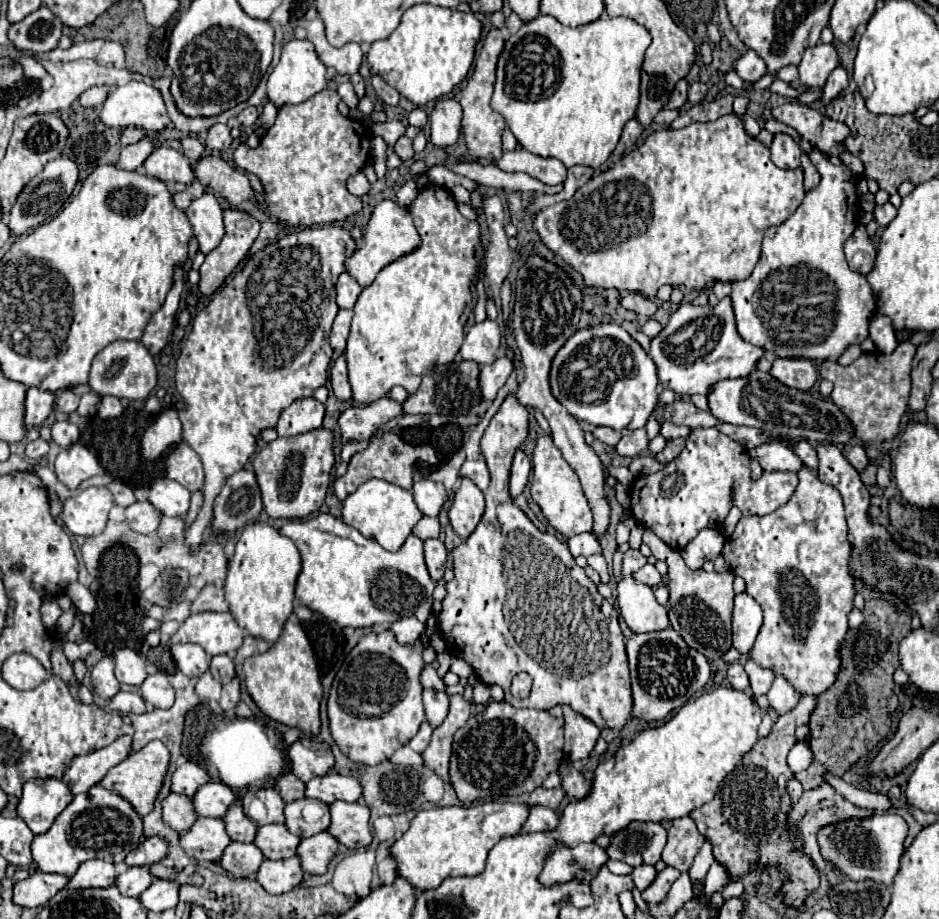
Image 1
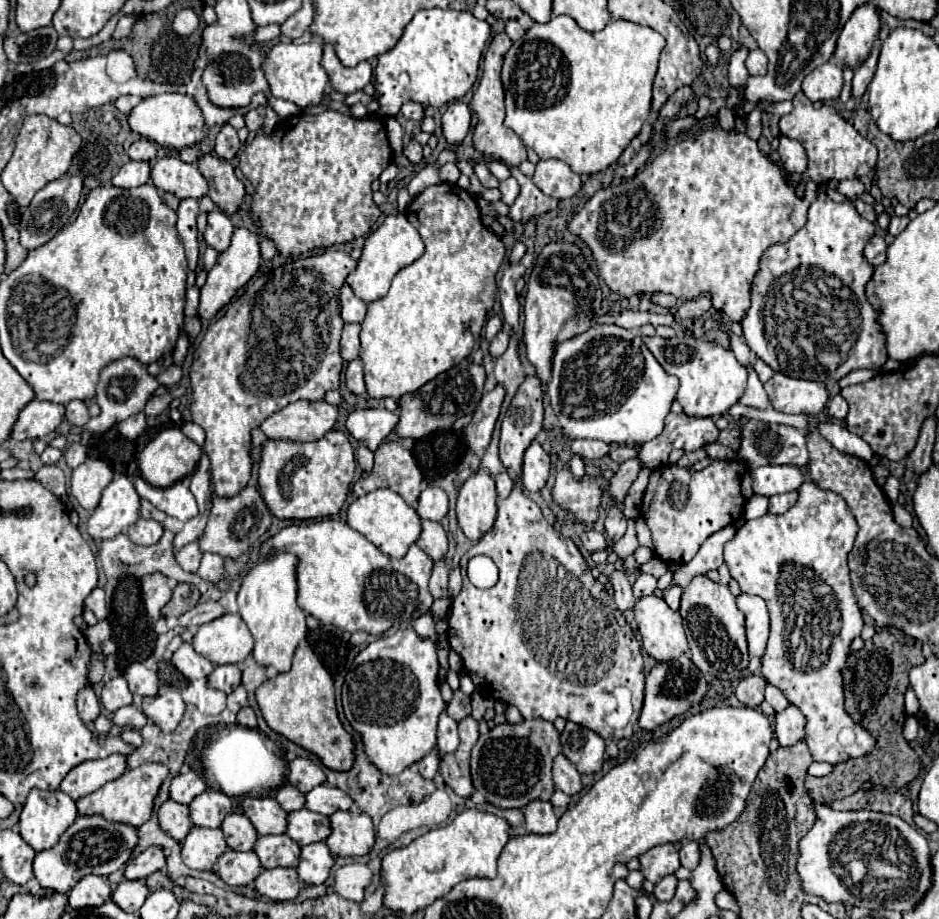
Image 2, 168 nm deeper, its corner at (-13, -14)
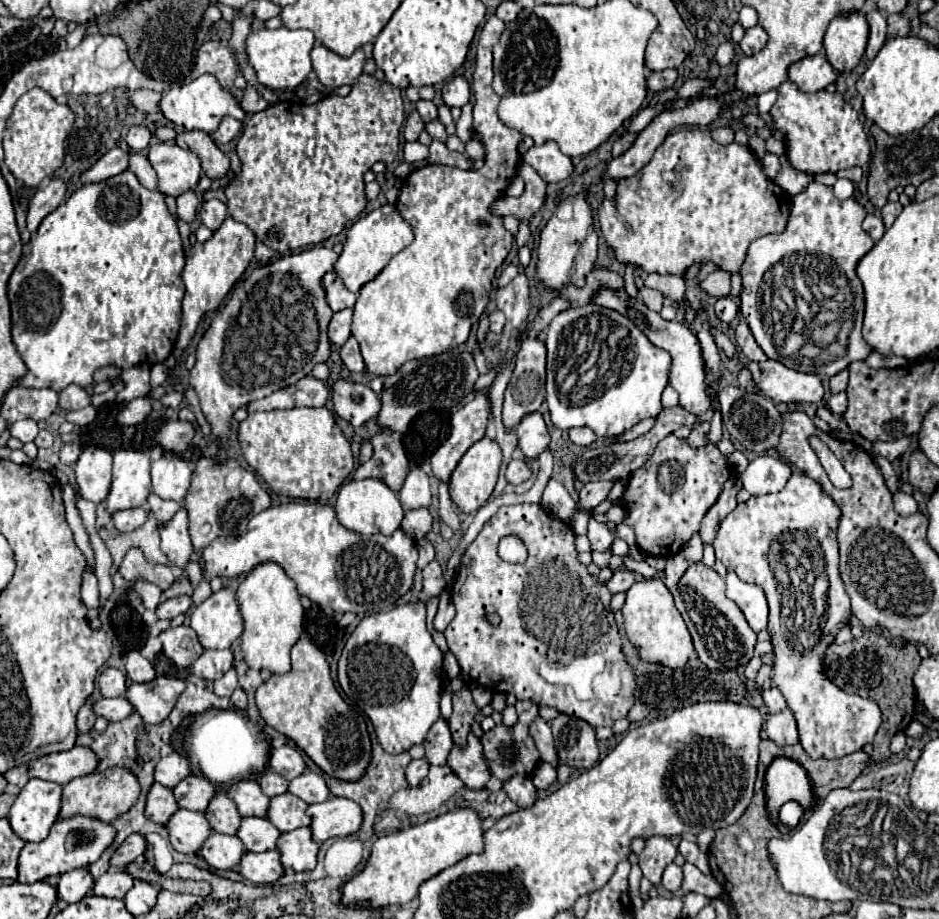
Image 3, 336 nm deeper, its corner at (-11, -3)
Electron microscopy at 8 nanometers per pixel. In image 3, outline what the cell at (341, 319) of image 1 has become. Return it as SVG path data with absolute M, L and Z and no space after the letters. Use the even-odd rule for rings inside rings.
M353 309L337 311L329 323L329 339L335 345L343 345L351 337L351 323L353 323Z

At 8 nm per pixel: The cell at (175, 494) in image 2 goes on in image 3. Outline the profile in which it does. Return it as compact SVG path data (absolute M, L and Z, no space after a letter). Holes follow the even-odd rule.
M163 453L159 461L151 463L151 481L153 493L169 501L185 501L191 487L191 467L189 463L175 455Z

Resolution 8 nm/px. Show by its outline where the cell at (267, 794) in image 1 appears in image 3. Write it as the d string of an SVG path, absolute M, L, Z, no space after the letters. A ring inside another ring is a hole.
M253 779L237 781L229 789L229 797L235 801L239 813L243 817L267 817L269 797L261 791L259 783Z

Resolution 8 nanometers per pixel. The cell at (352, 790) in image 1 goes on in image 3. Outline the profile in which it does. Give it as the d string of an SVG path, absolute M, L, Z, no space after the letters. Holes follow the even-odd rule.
M309 769L303 775L299 775L299 777L295 777L291 781L289 793L297 795L299 799L303 799L309 805L311 803L323 803L323 801L327 801L331 797L325 779L319 773L313 773Z

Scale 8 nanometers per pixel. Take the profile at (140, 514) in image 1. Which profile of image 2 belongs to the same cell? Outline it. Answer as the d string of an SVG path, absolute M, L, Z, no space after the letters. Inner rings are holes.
M139 518L133 526L129 526L127 530L127 536L135 542L135 544L155 544L161 536L163 536L163 528L159 522L155 520L145 520L145 518Z

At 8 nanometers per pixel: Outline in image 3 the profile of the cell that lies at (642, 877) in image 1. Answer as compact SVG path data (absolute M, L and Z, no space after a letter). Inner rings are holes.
M669 863L667 867L665 867L665 871L663 871L663 881L661 881L661 885L667 889L667 891L677 891L679 889L679 885L681 885L681 881L683 881L683 873L681 873L681 867L679 865L675 865L675 863Z

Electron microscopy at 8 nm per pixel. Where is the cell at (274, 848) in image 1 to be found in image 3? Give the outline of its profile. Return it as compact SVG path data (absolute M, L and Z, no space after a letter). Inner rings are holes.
M243 817L237 835L247 851L263 853L263 851L277 849L277 839L281 837L281 831L267 819Z

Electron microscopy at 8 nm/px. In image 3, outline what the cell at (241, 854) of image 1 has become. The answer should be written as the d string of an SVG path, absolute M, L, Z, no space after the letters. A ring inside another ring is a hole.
M211 833L207 843L201 847L199 855L209 863L209 867L217 871L227 871L227 869L235 869L241 863L245 851L247 849L243 847L239 837Z

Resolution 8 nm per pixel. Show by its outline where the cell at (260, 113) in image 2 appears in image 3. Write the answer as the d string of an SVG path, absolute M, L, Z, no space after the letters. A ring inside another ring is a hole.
M257 81L247 83L247 89L245 89L243 99L241 99L241 109L243 109L247 115L259 113L259 111L263 111L263 109L269 105L269 103L261 97L259 89L261 89L261 85L257 85Z

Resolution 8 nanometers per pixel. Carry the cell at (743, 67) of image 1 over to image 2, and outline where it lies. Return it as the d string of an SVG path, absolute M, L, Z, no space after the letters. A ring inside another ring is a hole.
M755 48L749 52L745 66L747 66L749 74L765 74L767 72L767 56L763 54L763 50Z

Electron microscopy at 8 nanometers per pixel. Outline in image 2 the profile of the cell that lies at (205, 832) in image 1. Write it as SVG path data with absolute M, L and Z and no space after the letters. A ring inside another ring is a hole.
M193 826L181 842L181 858L189 868L211 870L217 858L227 850L225 838L219 828Z

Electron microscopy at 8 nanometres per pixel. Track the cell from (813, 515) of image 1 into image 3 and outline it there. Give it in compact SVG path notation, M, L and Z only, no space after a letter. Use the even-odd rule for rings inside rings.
M795 473L779 493L751 497L749 501L739 503L737 509L723 519L713 541L717 559L729 571L735 571L741 581L759 585L767 595L767 631L773 645L773 683L779 687L797 719L799 743L813 759L837 759L855 753L863 745L873 743L873 737L881 725L881 711L875 701L859 695L847 695L825 675L825 651L851 617L851 599L839 573L839 521L841 509L833 497L827 495L825 489L805 473Z

